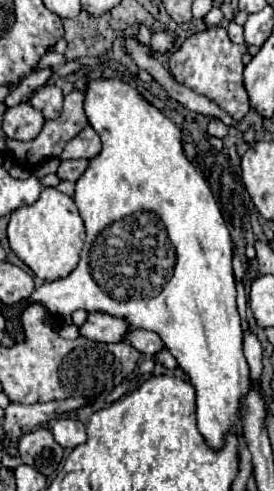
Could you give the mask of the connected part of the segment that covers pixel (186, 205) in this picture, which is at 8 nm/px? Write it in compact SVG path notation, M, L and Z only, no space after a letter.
M87 79L85 113L103 145L101 153L89 161L85 175L77 181L73 197L85 221L87 239L81 249L79 265L71 275L43 283L29 295L29 301L41 303L53 315L71 315L77 309L89 313L103 311L127 319L131 327L159 333L165 349L177 359L195 389L199 433L213 451L221 451L229 433L235 437L243 435L241 411L251 381L235 301L237 291L231 269L233 245L219 205L203 175L185 157L179 127L129 83L121 79Z

